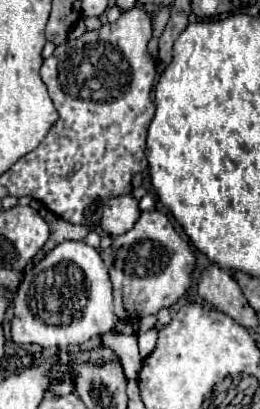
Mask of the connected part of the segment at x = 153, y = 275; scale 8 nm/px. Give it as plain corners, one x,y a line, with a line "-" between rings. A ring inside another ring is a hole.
159,210
141,212
141,218
137,220
137,224
129,232
113,238
113,244
109,248
101,250
101,258
107,266
107,272
113,282
115,314
121,320
143,318
147,314
157,314
161,308
173,306
187,292
189,282
191,282
191,270
195,268
195,256
193,256
187,240
183,240
175,232
169,218
165,214
161,214

